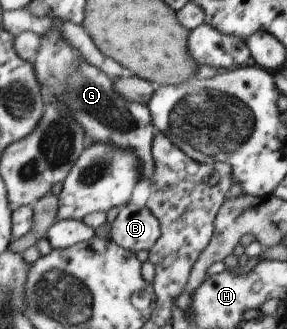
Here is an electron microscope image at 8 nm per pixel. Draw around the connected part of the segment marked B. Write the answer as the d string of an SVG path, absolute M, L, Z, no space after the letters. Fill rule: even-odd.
M128 203L120 207L111 222L108 237L116 245L136 253L149 251L159 236L159 220L145 207Z

